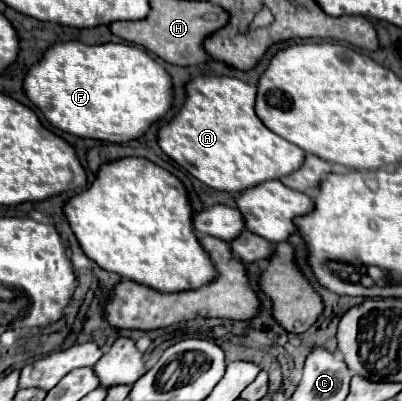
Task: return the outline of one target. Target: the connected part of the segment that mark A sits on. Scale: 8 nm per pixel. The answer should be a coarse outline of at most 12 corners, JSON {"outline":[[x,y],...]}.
{"outline":[[233,77],[187,83],[159,147],[211,189],[283,179],[305,151]]}

